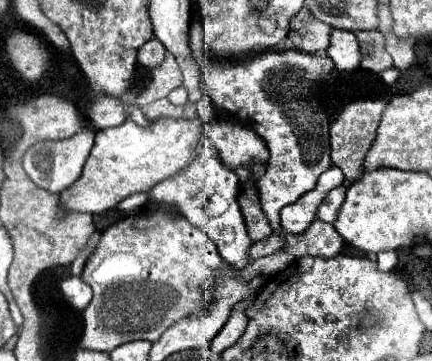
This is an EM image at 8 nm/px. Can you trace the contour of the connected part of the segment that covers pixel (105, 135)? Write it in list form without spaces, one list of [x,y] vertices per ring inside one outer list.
[[[160,117],[150,121],[146,127],[128,119],[120,127],[96,131],[96,141],[80,179],[60,193],[62,207],[68,211],[104,213],[128,195],[150,191],[152,185],[174,177],[180,173],[180,169],[184,169],[184,165],[188,165],[188,161],[192,161],[192,157],[196,157],[196,145],[200,143],[202,135],[204,125],[198,117]]]

